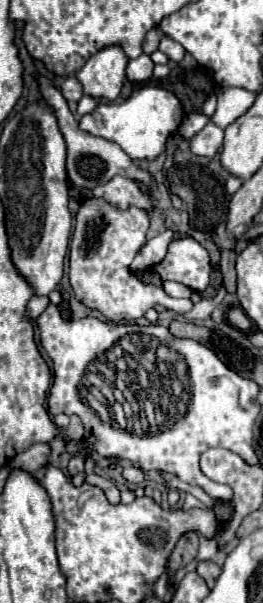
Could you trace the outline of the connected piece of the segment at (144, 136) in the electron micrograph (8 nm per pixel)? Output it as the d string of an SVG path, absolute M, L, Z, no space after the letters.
M143 86L135 88L131 98L123 104L113 106L99 104L93 112L85 114L79 120L79 128L93 136L119 144L133 160L153 160L165 150L167 138L179 128L181 120L183 120L183 108L181 102L175 98L175 94L159 86Z

